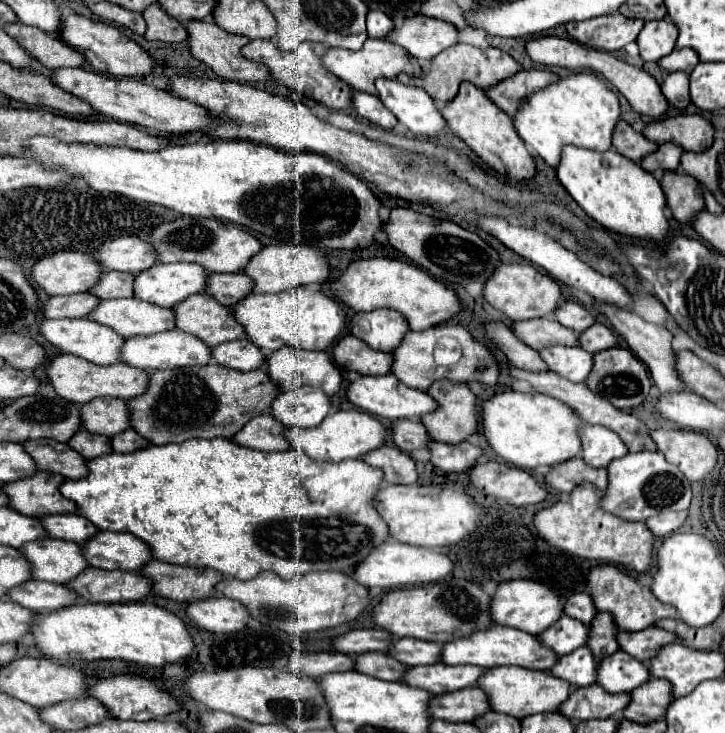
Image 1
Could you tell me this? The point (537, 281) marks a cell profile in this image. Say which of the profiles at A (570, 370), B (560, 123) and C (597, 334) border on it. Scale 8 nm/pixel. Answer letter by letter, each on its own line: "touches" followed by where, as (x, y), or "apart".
A: apart
B: apart
C: apart

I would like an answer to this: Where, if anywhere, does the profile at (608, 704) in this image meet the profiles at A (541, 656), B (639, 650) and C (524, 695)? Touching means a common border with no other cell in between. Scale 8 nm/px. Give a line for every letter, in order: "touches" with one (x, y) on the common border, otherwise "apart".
A: apart
B: apart
C: touches (564, 699)

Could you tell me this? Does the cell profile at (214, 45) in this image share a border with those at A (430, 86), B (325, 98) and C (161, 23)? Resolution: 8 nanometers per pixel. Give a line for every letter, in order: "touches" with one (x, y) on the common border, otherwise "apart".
A: apart
B: touches (256, 61)
C: touches (187, 32)

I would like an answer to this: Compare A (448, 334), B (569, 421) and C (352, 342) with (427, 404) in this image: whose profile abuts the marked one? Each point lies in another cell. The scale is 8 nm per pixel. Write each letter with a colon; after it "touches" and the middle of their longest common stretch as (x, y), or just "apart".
A: touches (406, 384)
B: apart
C: touches (376, 374)

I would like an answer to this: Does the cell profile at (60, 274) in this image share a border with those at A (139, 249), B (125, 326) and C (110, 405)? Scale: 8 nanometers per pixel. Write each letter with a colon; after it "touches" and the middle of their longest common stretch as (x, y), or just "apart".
A: touches (97, 263)
B: apart
C: apart

